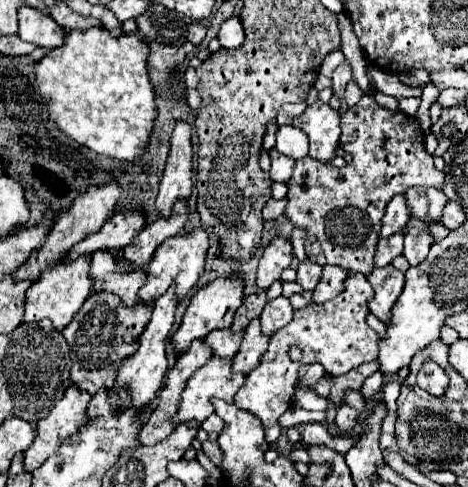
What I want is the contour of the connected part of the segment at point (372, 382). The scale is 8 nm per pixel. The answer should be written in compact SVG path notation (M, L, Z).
M379 371L375 372L374 375L370 375L364 381L364 387L360 389L360 393L366 397L366 399L372 399L378 391L384 386L384 375Z

